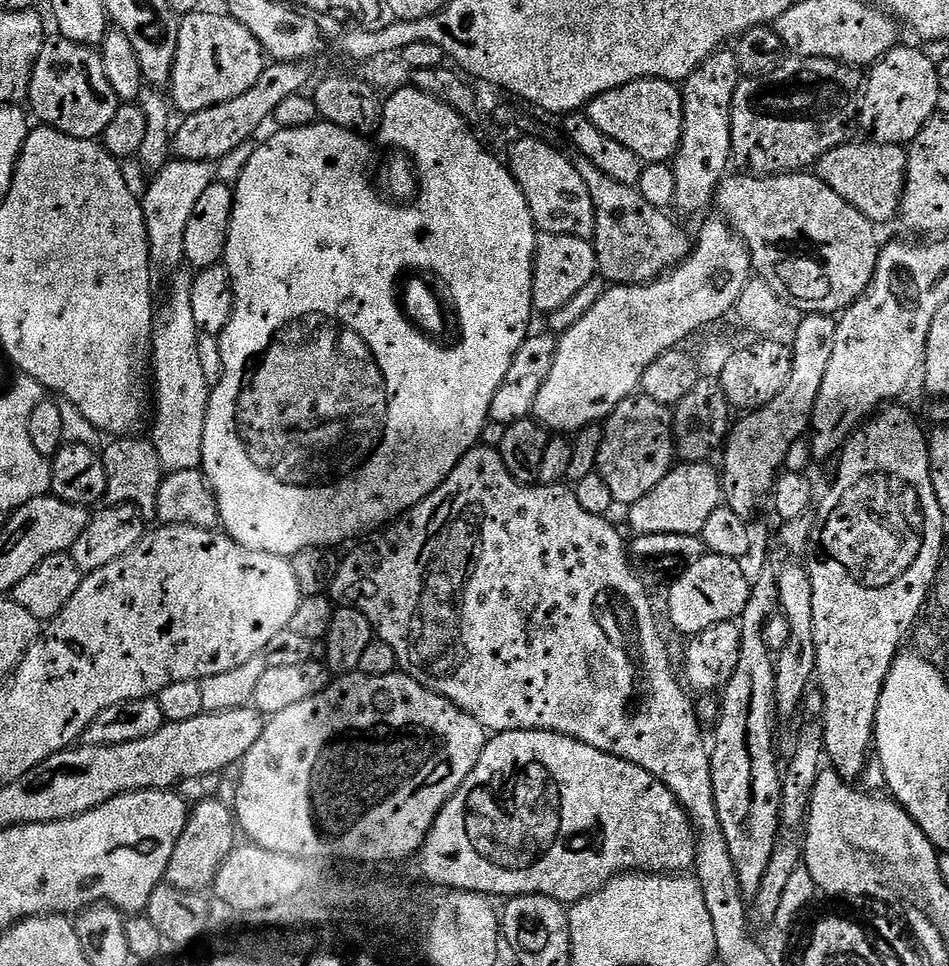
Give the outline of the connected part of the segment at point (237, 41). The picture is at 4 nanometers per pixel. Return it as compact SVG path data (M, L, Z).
M192 12L185 20L179 21L174 32L171 60L170 104L180 114L201 112L246 94L266 67L264 51L254 34L250 34L250 30L234 17L227 14L219 16L216 12Z

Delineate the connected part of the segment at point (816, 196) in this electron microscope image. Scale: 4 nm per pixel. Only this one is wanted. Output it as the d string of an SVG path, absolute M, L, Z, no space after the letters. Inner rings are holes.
M807 171L761 177L736 175L740 176L729 175L721 183L714 199L720 207L719 215L752 257L753 273L764 280L789 309L797 308L800 314L835 317L847 312L868 291L875 278L882 244L876 241L877 229L873 223L850 203L843 201L817 175Z

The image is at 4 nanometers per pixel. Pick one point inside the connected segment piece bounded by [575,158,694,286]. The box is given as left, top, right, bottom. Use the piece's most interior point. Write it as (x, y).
(636, 243)

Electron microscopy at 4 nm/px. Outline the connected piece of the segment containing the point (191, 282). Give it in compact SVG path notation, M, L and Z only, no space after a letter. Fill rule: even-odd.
M182 268L175 271L173 276L166 306L156 318L152 351L157 408L156 425L152 428L150 439L165 473L201 467L204 423L212 389L198 354L200 331L194 322L191 304L191 294L196 286L195 275L189 269Z

